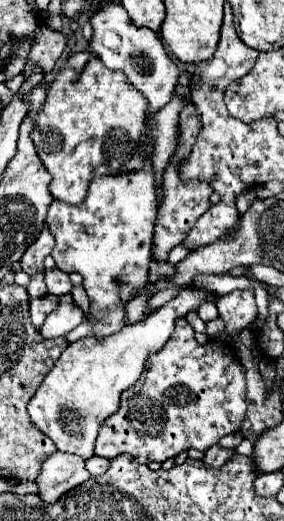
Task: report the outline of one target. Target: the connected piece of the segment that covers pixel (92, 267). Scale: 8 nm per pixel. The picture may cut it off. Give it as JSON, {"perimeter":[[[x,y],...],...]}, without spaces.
{"perimeter":[[[151,140],[147,144],[147,160],[141,172],[131,172],[129,176],[103,176],[93,180],[89,186],[87,198],[79,206],[69,206],[65,202],[53,200],[47,212],[47,226],[55,236],[55,248],[51,256],[55,264],[63,272],[79,272],[83,276],[83,288],[91,300],[89,318],[97,320],[93,336],[109,336],[123,328],[125,324],[125,302],[133,296],[133,292],[141,290],[149,276],[149,260],[153,246],[153,226],[157,218],[155,204],[155,188],[153,188],[153,172],[151,172]]]}

